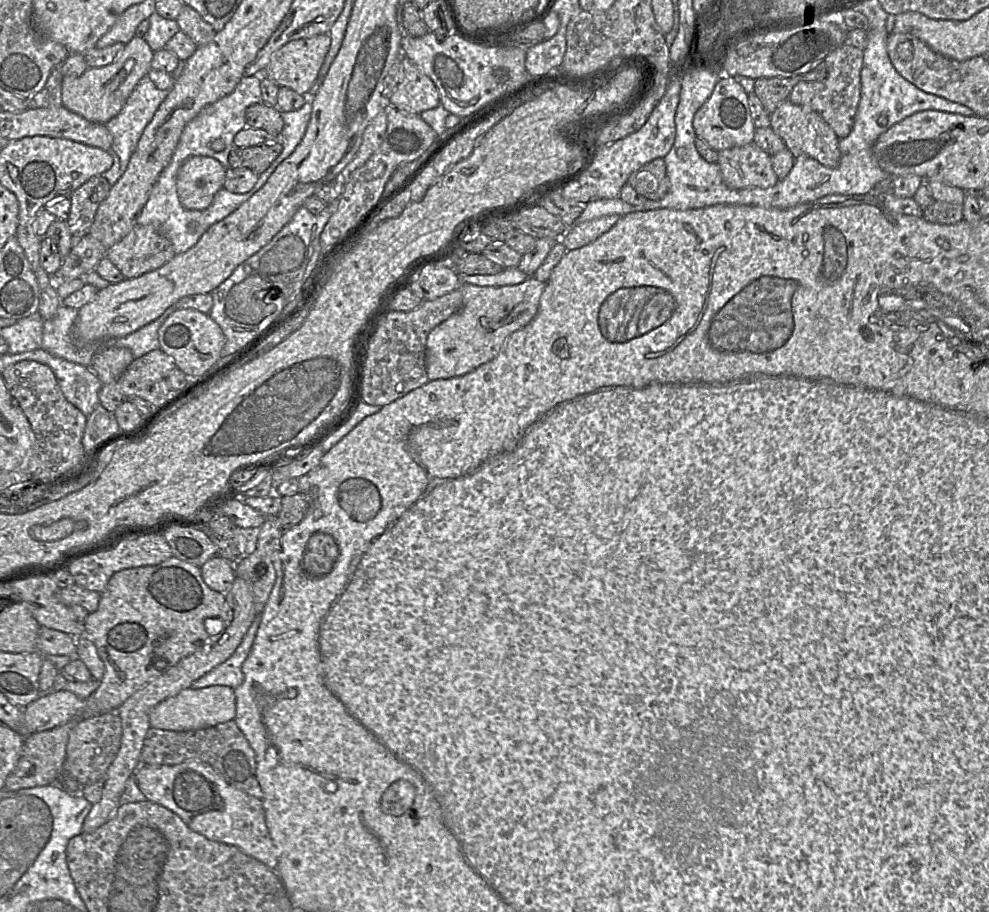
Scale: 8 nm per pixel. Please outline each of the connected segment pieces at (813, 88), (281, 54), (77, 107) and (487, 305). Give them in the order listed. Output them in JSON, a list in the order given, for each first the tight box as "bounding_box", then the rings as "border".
[{"bounding_box":[788,44,864,139],"border":[[[844,44],[832,51],[823,60],[827,76],[821,81],[801,81],[797,83],[788,96],[788,100],[798,106],[817,112],[834,130],[839,139],[851,132],[861,95],[861,70],[864,51],[852,45]]]},{"bounding_box":[264,33,330,94],"border":[[[328,33],[292,40],[271,56],[264,75],[279,87],[307,94],[318,78],[330,45]]]},{"bounding_box":[62,36,154,124],"border":[[[134,36],[111,64],[88,68],[80,76],[64,77],[62,105],[89,121],[106,124],[121,111],[136,85],[147,76],[154,53],[144,37]]]},{"bounding_box":[426,277,546,380],"border":[[[528,277],[517,285],[500,287],[461,283],[462,306],[427,336],[426,373],[429,380],[461,376],[494,359],[511,334],[536,316],[545,286],[546,283],[535,277]]]}]

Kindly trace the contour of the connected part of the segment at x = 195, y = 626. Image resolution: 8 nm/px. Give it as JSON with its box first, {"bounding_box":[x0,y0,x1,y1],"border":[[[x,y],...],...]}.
{"bounding_box":[83,556,233,719],"border":[[[171,556],[167,560],[157,565],[140,566],[122,569],[114,573],[106,588],[101,593],[98,608],[89,612],[85,619],[85,634],[93,641],[97,648],[98,655],[104,663],[105,671],[100,680],[99,687],[86,699],[84,699],[84,715],[83,719],[93,718],[108,712],[117,712],[117,709],[136,691],[143,686],[161,676],[168,668],[177,664],[183,657],[194,653],[203,646],[209,639],[208,628],[213,632],[213,637],[222,633],[231,623],[233,619],[233,611],[226,601],[225,594],[210,588],[203,580],[200,567]]]}

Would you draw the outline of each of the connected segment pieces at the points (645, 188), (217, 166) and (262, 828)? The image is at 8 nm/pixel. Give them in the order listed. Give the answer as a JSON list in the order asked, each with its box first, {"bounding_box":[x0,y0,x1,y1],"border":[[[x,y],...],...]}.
[{"bounding_box":[627,158,669,200],"border":[[[656,158],[632,172],[627,183],[646,199],[660,200],[669,188],[664,159]]]},{"bounding_box":[177,156,226,210],"border":[[[192,156],[180,167],[177,176],[177,192],[181,204],[189,210],[204,210],[208,208],[215,194],[223,188],[226,178],[226,167],[210,156]]]},{"bounding_box":[134,760,279,870],"border":[[[189,760],[177,765],[141,764],[134,773],[134,780],[146,801],[157,803],[176,815],[193,831],[207,839],[235,846],[246,855],[276,870],[279,851],[270,837],[262,801],[228,785],[220,774],[208,764]]]}]

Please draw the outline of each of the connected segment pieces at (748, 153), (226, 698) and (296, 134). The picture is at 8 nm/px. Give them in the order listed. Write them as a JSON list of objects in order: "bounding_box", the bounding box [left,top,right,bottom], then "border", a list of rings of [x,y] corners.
[{"bounding_box":[717,142,779,189],"border":[[[753,142],[744,146],[718,151],[717,164],[720,168],[723,182],[731,189],[766,189],[774,186],[779,181],[772,168],[771,156]]]},{"bounding_box":[149,686,236,731],"border":[[[209,686],[201,689],[191,687],[158,703],[149,714],[150,726],[170,731],[189,731],[209,728],[230,720],[236,715],[234,689],[227,686]]]},{"bounding_box":[276,102,312,163],"border":[[[306,102],[300,109],[291,112],[280,112],[284,127],[280,133],[282,152],[276,158],[280,163],[289,157],[303,138],[312,112],[311,102]]]}]

